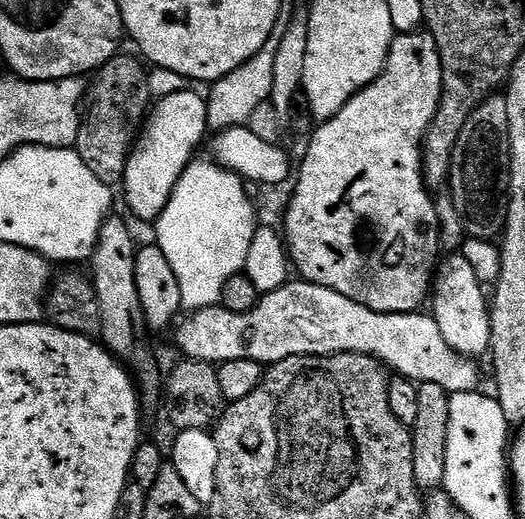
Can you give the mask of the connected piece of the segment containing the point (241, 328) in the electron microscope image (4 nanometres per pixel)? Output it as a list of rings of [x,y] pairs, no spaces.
[[[299,278],[294,282],[288,282],[281,285],[277,290],[271,293],[260,295],[256,304],[247,313],[231,313],[229,309],[224,306],[216,306],[213,308],[202,308],[199,312],[192,312],[186,318],[187,321],[183,325],[180,323],[179,328],[179,348],[183,351],[182,355],[188,360],[203,360],[207,364],[214,364],[216,366],[224,364],[225,362],[233,362],[233,358],[249,358],[262,364],[270,366],[281,362],[290,356],[332,356],[333,354],[341,354],[342,352],[356,352],[357,354],[365,354],[366,356],[373,356],[376,360],[383,361],[384,365],[392,373],[398,374],[407,380],[414,382],[433,383],[436,386],[441,386],[450,394],[452,392],[474,392],[480,387],[479,385],[479,368],[474,359],[470,356],[463,356],[457,350],[453,350],[449,346],[449,342],[445,342],[445,334],[441,334],[441,326],[437,326],[434,315],[427,314],[423,316],[422,311],[406,312],[405,314],[385,314],[383,312],[374,312],[365,306],[361,306],[357,302],[353,302],[349,298],[345,298],[345,294],[337,294],[337,290],[329,290],[325,286],[317,286],[316,284],[309,284],[306,280]]]

